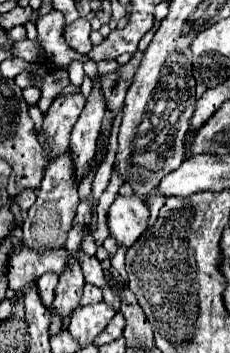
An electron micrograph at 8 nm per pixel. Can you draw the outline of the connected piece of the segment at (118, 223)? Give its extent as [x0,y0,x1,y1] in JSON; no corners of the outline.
[108,196,150,248]

